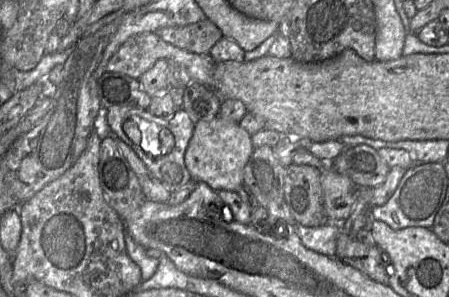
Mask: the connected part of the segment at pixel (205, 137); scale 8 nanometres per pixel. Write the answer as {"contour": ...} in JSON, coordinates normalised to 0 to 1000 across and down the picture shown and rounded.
{"contour":[[[486,387],[470,404],[445,404],[434,414],[428,465],[410,522],[410,545],[428,606],[457,613],[481,646],[528,643],[541,616],[541,569],[563,505],[559,455],[532,414],[501,404]]]}

